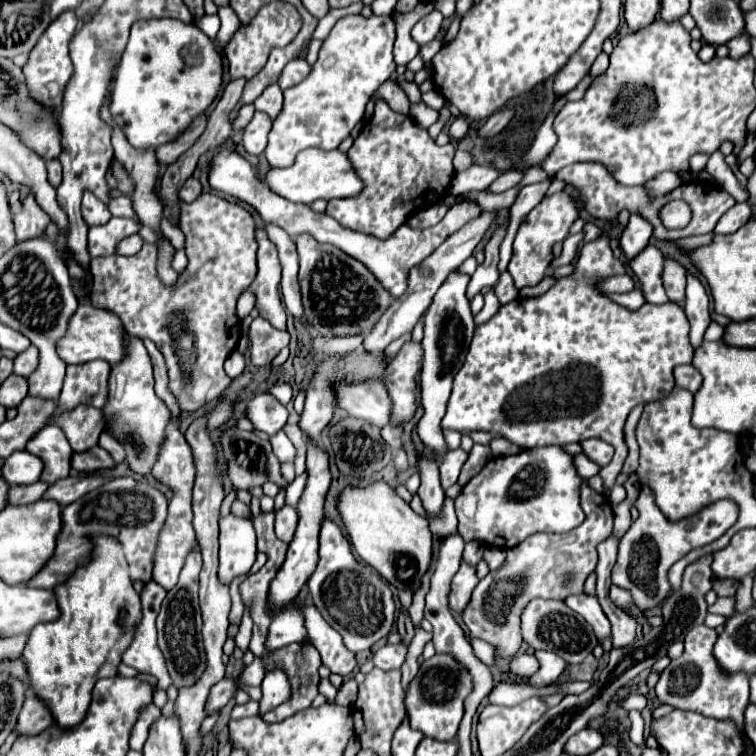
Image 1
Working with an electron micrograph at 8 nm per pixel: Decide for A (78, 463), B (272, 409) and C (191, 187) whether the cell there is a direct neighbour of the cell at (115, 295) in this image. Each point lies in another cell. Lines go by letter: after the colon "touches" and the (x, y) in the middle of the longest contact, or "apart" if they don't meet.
A: apart
B: apart
C: touches (190, 200)

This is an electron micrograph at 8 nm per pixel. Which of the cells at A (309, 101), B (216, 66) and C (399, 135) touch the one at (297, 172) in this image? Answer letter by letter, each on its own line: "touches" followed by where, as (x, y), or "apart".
A: touches (301, 151)
B: apart
C: touches (358, 175)

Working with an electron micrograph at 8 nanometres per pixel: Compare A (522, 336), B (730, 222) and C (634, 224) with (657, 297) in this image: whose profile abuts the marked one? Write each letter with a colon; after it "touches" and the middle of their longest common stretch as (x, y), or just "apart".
A: touches (657, 304)
B: apart
C: touches (639, 253)

